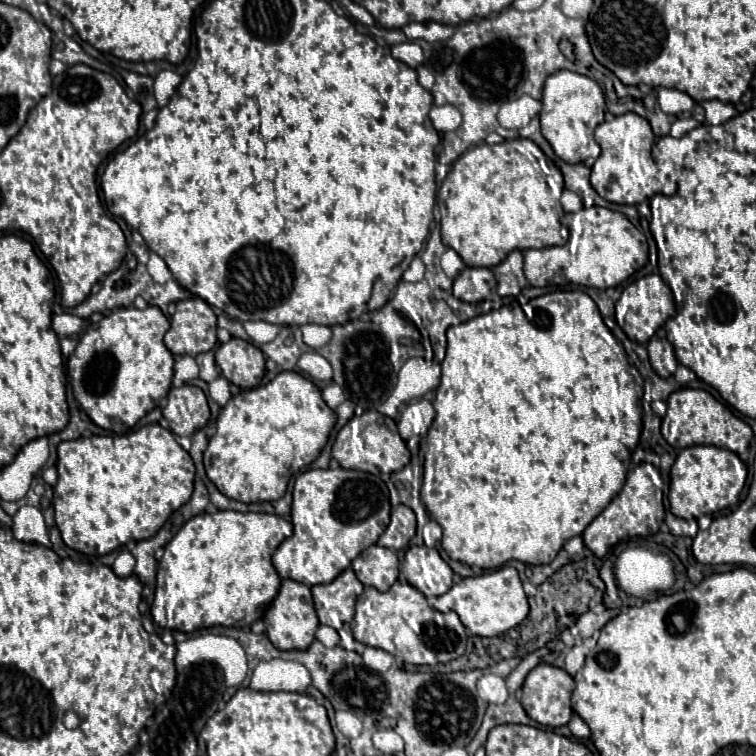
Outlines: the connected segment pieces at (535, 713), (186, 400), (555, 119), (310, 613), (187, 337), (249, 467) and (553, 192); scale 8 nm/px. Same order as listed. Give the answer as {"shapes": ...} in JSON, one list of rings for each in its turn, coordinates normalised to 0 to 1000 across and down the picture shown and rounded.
{"shapes":[[[[714,877],[706,882],[698,896],[696,896],[696,909],[690,909],[689,931],[693,933],[698,948],[717,959],[728,962],[741,962],[749,959],[757,951],[757,935],[754,935],[754,919],[759,914],[759,898],[741,882],[728,880],[728,877]]],[[[254,509],[228,512],[214,546],[230,575],[249,578],[267,567],[278,552],[272,522],[267,520],[267,515]]],[[[735,94],[722,104],[714,168],[733,202],[749,216],[772,216],[775,210],[791,210],[794,192],[786,184],[786,171],[799,160],[802,134],[791,110],[775,99],[759,94]]],[[[384,766],[373,769],[365,792],[360,795],[360,800],[352,808],[347,821],[352,827],[354,845],[360,848],[360,853],[365,858],[373,858],[373,861],[405,858],[415,848],[415,837],[421,832],[421,816],[418,816],[418,808],[415,808],[410,776],[405,776],[399,771],[392,771],[392,769],[384,769]]],[[[243,396],[233,401],[217,456],[230,470],[265,470],[286,456],[286,417],[267,396]]],[[[373,491],[357,507],[320,517],[294,538],[286,554],[286,573],[270,597],[270,618],[278,636],[304,660],[333,665],[333,663],[362,663],[378,652],[381,636],[397,620],[410,615],[431,589],[437,570],[444,560],[444,546],[429,533],[423,515],[392,491]]],[[[701,184],[667,185],[659,192],[635,189],[598,216],[598,224],[582,247],[579,274],[585,279],[585,321],[606,332],[619,353],[656,353],[680,329],[696,332],[746,324],[746,316],[741,313],[741,292],[746,284],[741,270],[745,251],[741,224]]]]}

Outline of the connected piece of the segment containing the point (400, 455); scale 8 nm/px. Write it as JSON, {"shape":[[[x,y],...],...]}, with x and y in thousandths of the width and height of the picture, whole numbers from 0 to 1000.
{"shape":[[[481,544],[479,552],[466,552],[444,575],[444,583],[439,589],[439,604],[455,618],[455,620],[471,620],[484,626],[521,626],[529,623],[542,612],[542,599],[537,594],[537,586],[526,575],[521,554],[503,549],[500,544]]]}

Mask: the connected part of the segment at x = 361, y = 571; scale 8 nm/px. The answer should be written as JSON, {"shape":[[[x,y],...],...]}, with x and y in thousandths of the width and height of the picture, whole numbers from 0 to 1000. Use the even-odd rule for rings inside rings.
{"shape":[[[489,721],[466,742],[466,753],[481,774],[513,782],[526,766],[526,737],[519,726]]]}

